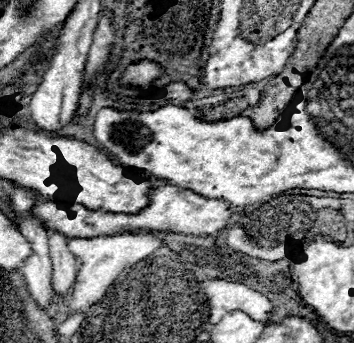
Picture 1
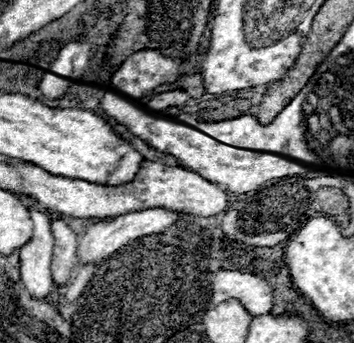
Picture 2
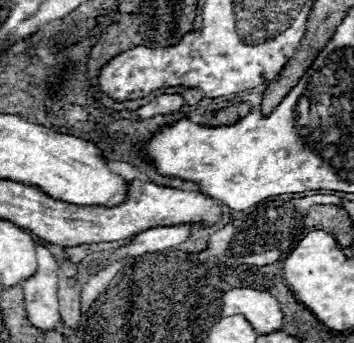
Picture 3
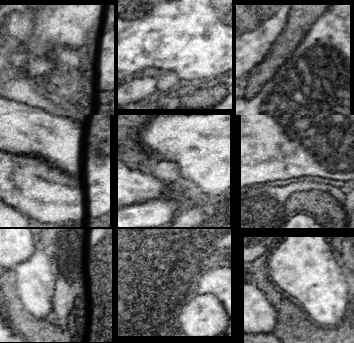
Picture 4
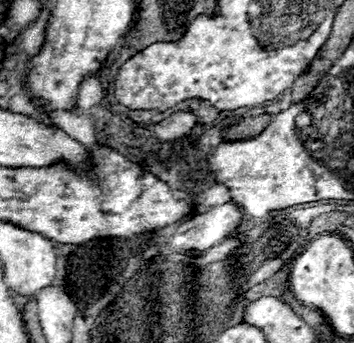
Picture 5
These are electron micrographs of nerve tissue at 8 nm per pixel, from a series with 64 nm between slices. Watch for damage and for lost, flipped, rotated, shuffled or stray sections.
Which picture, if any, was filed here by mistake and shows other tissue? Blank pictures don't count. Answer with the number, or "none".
none

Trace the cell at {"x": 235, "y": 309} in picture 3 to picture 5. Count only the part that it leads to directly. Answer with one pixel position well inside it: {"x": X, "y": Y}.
{"x": 283, "y": 329}

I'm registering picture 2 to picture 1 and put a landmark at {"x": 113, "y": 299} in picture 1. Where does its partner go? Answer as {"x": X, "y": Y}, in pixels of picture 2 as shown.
{"x": 109, "y": 278}

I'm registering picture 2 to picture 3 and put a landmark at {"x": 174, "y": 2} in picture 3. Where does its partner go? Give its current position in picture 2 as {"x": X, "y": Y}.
{"x": 180, "y": 1}

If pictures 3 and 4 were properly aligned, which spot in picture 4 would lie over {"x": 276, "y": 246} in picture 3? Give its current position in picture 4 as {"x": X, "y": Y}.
{"x": 264, "y": 241}

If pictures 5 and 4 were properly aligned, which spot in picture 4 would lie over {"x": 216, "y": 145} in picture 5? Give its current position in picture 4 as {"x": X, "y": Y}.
{"x": 172, "y": 123}

